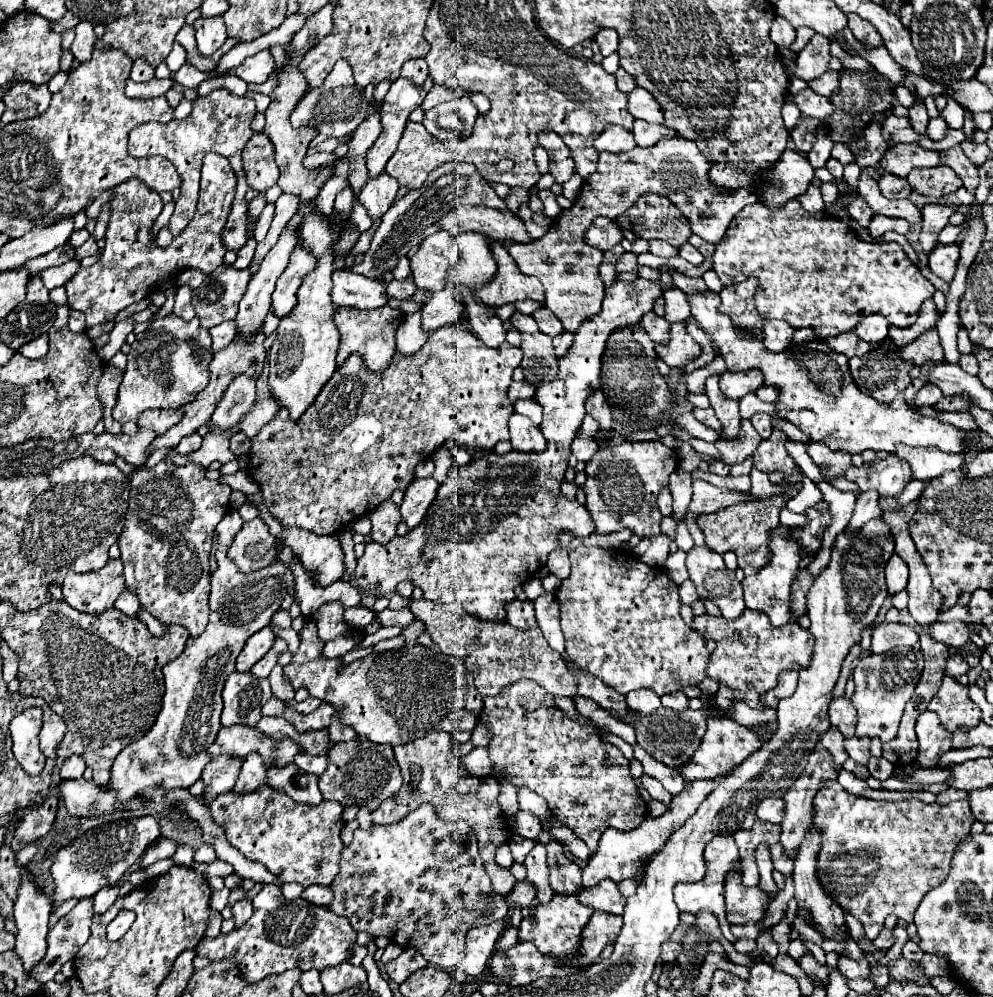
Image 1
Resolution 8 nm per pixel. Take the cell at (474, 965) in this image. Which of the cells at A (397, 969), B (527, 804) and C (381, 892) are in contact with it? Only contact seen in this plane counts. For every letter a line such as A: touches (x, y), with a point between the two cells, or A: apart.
A: apart
B: apart
C: touches (467, 934)

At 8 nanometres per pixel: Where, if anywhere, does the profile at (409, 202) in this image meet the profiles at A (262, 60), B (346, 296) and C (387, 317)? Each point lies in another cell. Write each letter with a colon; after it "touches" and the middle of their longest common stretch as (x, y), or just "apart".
A: apart
B: touches (364, 275)
C: apart

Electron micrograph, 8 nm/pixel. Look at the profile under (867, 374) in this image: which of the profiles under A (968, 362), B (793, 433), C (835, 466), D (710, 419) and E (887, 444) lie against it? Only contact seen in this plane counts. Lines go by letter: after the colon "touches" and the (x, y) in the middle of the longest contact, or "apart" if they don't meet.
A: apart
B: apart
C: apart
D: apart
E: touches (867, 393)

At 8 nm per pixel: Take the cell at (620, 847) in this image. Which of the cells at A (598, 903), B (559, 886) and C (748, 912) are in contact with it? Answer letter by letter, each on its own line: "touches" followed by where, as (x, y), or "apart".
A: touches (599, 882)
B: touches (581, 878)
C: apart

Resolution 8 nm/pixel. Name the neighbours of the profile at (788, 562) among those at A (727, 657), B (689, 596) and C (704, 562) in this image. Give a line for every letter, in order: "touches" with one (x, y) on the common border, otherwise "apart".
A: touches (767, 617)
B: apart
C: touches (742, 595)

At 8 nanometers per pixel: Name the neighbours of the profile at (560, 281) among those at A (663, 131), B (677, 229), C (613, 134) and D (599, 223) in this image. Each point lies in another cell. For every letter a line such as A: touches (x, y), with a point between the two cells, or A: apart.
A: touches (657, 142)
B: touches (665, 197)
C: touches (617, 152)
D: touches (589, 226)

